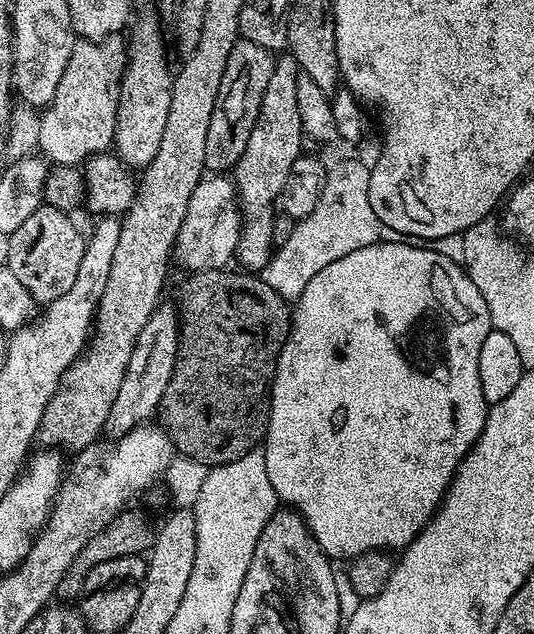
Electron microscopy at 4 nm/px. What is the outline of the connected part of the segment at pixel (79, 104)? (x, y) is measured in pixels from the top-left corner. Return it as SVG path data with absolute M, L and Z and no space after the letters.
M85 44L82 50L80 47L73 54L72 74L74 68L77 69L73 79L59 83L56 101L40 111L41 127L37 130L37 142L42 150L40 153L46 159L54 158L53 162L62 166L84 163L95 154L108 151L114 143L115 110L111 103L115 98L114 87L118 85L123 72L123 62L113 54L101 55L97 46L100 45Z

